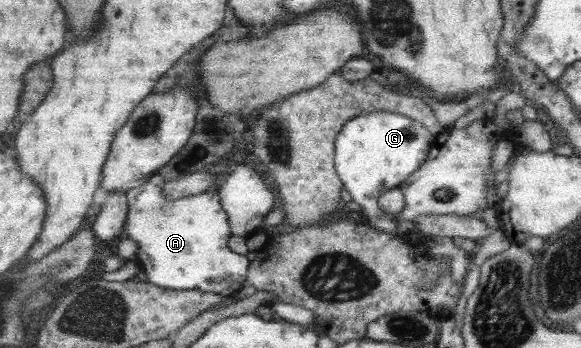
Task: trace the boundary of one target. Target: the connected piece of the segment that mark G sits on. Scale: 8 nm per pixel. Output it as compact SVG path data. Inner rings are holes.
M375 110L356 116L341 128L334 143L334 168L338 176L341 177L344 190L351 196L351 200L361 208L358 212L362 214L362 217L367 220L370 226L391 235L395 234L399 218L394 219L382 212L381 207L377 204L377 198L382 191L397 187L422 164L433 138L434 135L430 134L426 127L422 126L417 120L385 110Z

